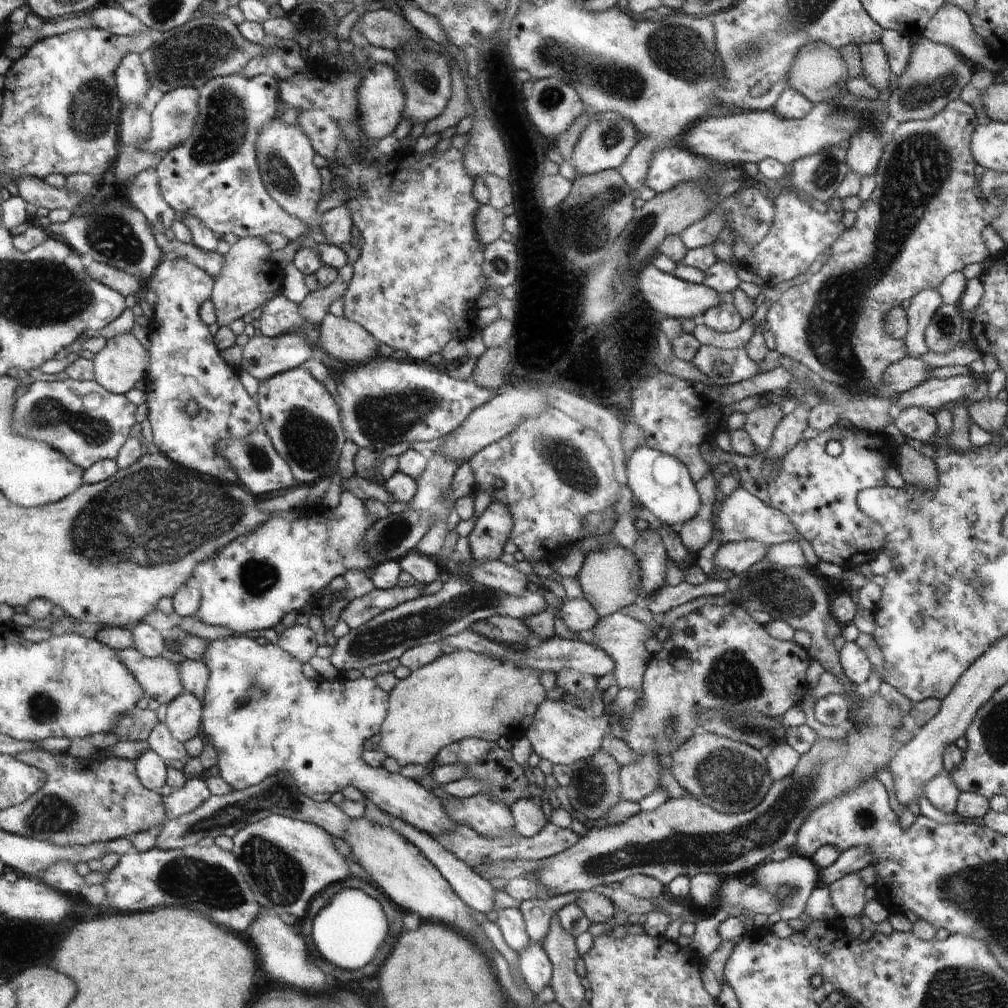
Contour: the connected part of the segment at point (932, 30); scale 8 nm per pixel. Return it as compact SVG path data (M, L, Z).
M956 3L943 4L929 20L923 36L935 43L957 48L960 54L978 63L980 69L998 72L998 75L1004 70L1004 64L994 58L996 54L985 50L967 12Z

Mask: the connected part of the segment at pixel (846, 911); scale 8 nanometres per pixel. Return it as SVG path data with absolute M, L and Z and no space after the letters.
M860 871L847 874L829 885L831 901L838 918L858 917L863 911L864 905L867 903L864 899L864 891L868 886L860 876Z

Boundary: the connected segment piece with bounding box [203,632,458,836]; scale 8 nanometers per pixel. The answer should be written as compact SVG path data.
M236 632L235 635L229 636L227 639L211 641L208 652L205 654L204 660L211 670L211 681L205 700L205 716L204 716L204 735L209 738L219 752L219 770L220 774L226 779L228 784L231 784L235 789L245 789L261 783L262 780L273 775L276 771L288 771L292 773L294 783L297 784L297 788L300 792L303 792L307 797L310 797L315 801L330 801L332 794L341 791L342 788L352 784L364 794L366 802L374 803L380 810L388 813L390 816L396 819L402 820L404 823L415 827L420 832L426 832L432 836L436 833L449 831L454 828L457 823L454 824L453 819L442 808L442 803L439 804L439 798L432 793L432 791L422 787L416 783L415 780L403 777L398 773L391 773L387 771L383 766L374 767L368 766L364 760L362 760L362 744L366 742L366 738L372 738L376 732L379 732L387 718L389 712L390 696L374 679L367 677L361 677L355 680L348 680L340 678L340 680L333 682L326 680L326 678L316 678L310 680L305 676L302 676L300 672L300 662L295 656L287 653L285 649L278 648L272 643L258 644L254 638L250 638L246 632Z

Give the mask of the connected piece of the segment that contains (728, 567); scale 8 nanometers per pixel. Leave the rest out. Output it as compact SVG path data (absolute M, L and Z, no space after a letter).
M755 540L738 541L722 545L714 555L713 574L727 575L746 572L754 563L761 561L772 544Z

